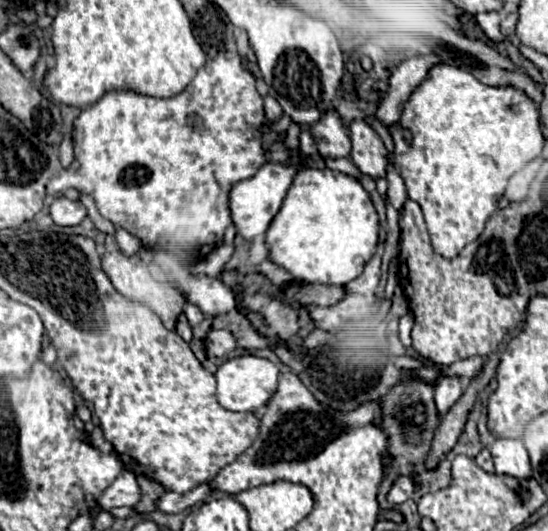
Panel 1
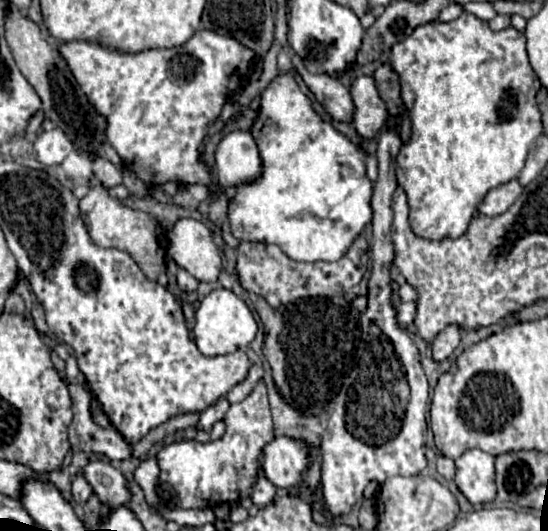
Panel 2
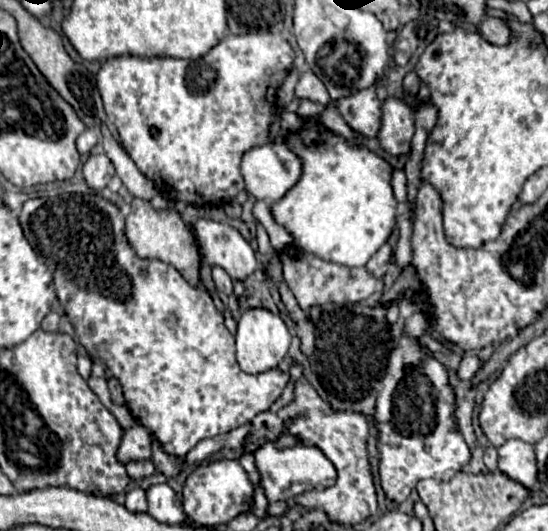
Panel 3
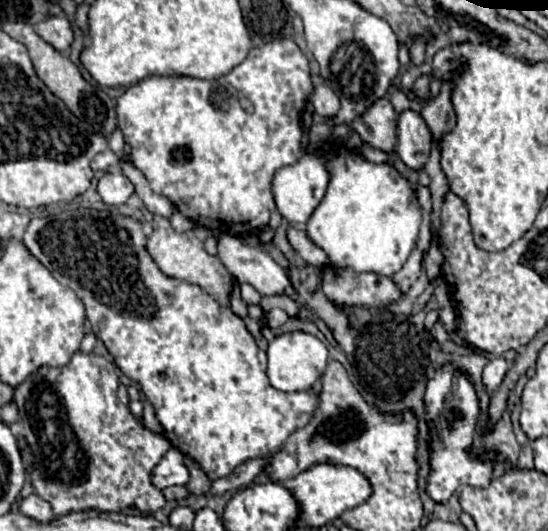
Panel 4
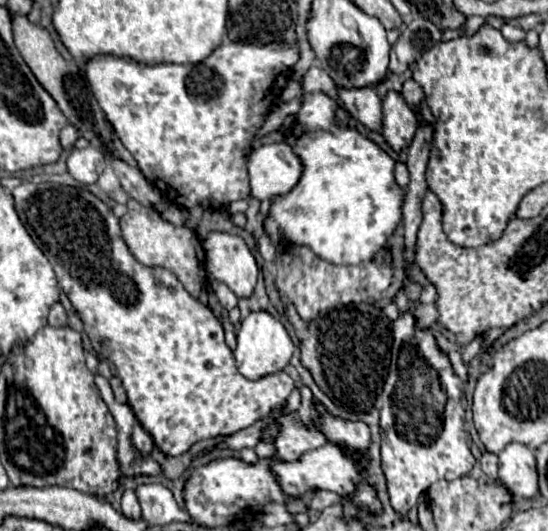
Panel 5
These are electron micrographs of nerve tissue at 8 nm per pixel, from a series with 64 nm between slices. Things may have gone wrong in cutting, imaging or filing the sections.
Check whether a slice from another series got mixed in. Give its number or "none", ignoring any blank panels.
none

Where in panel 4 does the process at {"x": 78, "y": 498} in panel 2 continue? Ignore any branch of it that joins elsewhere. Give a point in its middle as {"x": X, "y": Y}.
{"x": 181, "y": 518}

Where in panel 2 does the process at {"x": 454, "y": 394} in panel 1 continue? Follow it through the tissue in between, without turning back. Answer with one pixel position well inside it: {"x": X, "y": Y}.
{"x": 446, "y": 343}

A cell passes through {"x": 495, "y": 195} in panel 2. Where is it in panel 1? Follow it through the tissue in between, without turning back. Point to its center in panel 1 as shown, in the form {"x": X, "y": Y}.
{"x": 518, "y": 188}

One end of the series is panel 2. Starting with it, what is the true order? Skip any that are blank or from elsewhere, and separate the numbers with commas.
2, 5, 3, 4, 1

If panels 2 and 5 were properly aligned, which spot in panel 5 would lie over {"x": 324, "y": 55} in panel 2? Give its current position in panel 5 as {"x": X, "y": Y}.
{"x": 354, "y": 64}

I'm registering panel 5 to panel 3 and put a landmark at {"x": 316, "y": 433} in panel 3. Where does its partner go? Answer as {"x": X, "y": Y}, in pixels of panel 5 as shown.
{"x": 329, "y": 438}

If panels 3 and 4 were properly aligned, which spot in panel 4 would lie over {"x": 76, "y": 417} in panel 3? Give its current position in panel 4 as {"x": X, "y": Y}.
{"x": 112, "y": 437}

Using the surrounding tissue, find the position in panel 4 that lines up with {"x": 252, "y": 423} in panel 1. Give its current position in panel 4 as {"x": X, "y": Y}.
{"x": 299, "y": 408}

